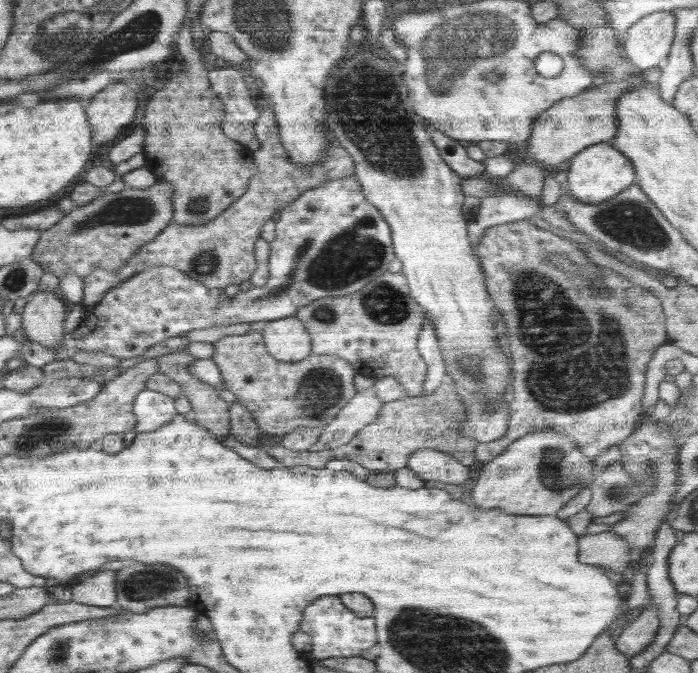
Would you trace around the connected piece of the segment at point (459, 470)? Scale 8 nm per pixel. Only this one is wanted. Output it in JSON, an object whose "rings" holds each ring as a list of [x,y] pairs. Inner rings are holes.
{"rings":[[[432,449],[413,452],[407,466],[423,481],[436,480],[448,484],[468,484],[469,466],[460,464],[453,456]]]}

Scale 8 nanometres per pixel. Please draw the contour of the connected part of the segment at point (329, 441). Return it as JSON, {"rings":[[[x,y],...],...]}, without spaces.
{"rings":[[[374,388],[357,392],[346,406],[327,424],[318,440],[309,445],[310,452],[335,449],[354,438],[354,435],[367,424],[370,424],[386,403],[374,394]]]}

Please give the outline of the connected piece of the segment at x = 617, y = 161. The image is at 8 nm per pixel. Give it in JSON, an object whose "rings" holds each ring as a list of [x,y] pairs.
{"rings":[[[607,141],[578,152],[572,158],[564,184],[568,187],[567,192],[580,202],[599,204],[620,194],[620,192],[626,190],[634,182],[634,165],[632,165],[630,159],[614,149],[610,142]]]}

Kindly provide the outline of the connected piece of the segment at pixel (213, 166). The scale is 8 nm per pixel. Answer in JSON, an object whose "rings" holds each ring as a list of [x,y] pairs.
{"rings":[[[189,12],[185,23],[175,34],[175,54],[184,61],[184,69],[172,74],[170,80],[162,83],[158,92],[151,94],[144,110],[144,127],[146,136],[144,150],[146,163],[144,168],[153,172],[159,181],[167,181],[173,186],[173,218],[176,225],[206,225],[217,218],[233,202],[236,202],[249,189],[249,182],[257,173],[253,153],[242,144],[228,138],[220,124],[224,121],[225,106],[212,94],[208,82],[209,70],[200,61],[200,51],[195,38],[191,35],[191,18]]]}

